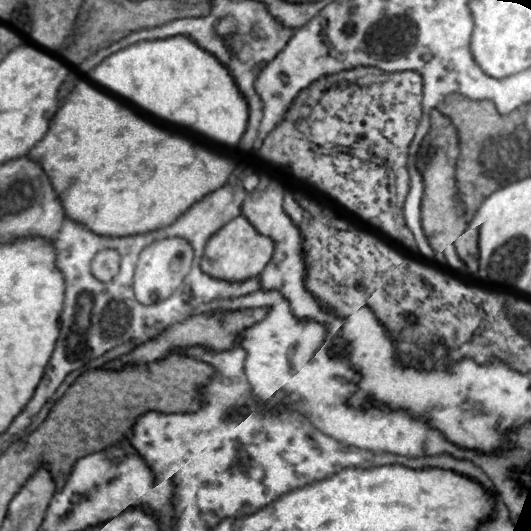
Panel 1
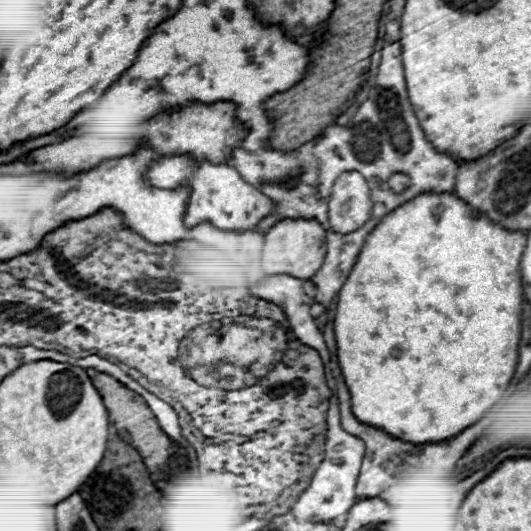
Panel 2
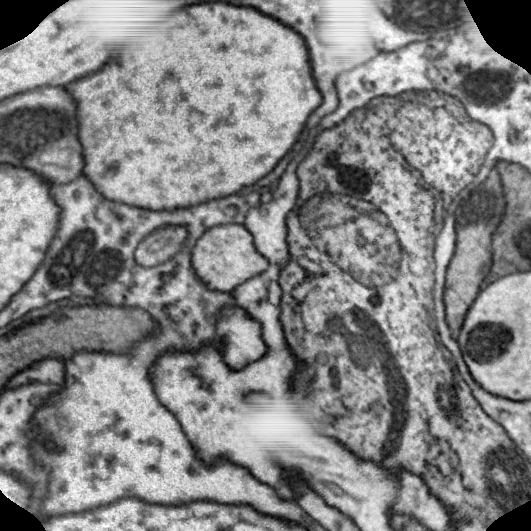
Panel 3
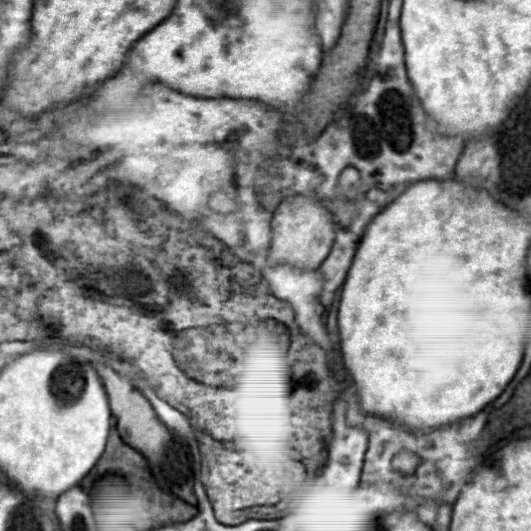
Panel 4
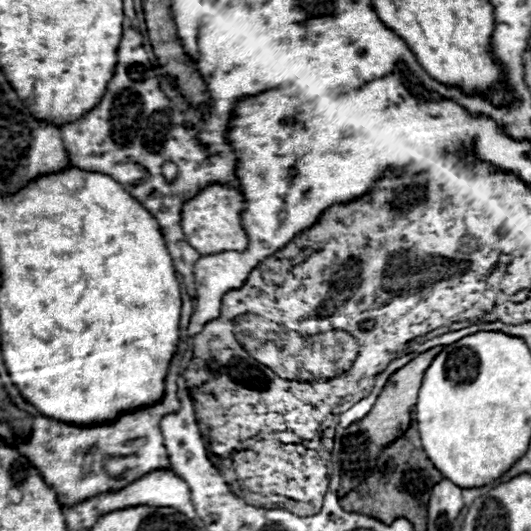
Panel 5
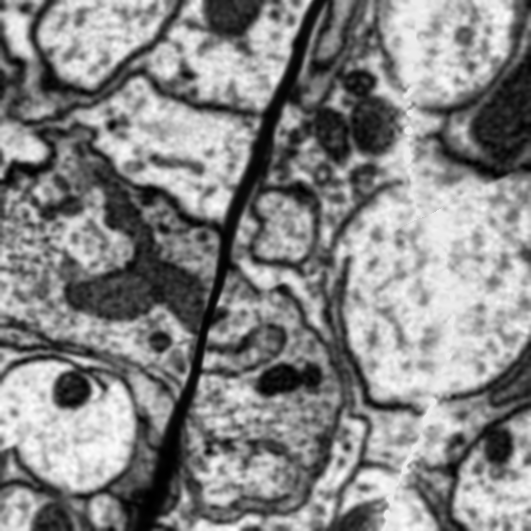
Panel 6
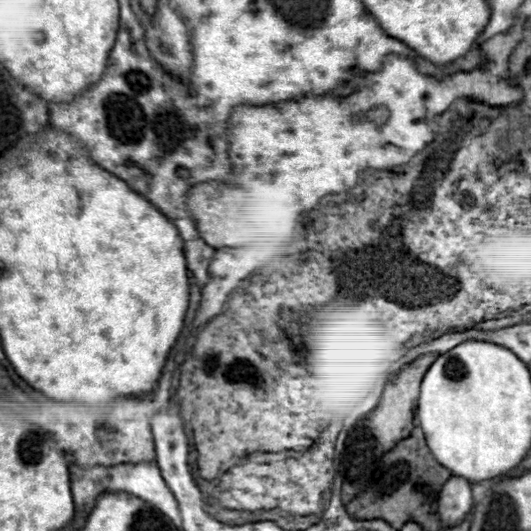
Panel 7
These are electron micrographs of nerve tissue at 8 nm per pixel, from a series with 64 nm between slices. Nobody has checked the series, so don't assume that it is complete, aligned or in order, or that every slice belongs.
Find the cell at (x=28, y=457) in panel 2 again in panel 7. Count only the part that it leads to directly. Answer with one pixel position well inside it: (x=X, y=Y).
(x=476, y=409)

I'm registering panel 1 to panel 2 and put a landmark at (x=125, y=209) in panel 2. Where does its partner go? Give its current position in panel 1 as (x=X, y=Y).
(x=375, y=364)

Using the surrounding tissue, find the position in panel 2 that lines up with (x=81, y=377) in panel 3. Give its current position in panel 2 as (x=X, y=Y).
(x=297, y=52)

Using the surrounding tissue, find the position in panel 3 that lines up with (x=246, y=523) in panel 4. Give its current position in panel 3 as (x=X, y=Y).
(x=477, y=117)

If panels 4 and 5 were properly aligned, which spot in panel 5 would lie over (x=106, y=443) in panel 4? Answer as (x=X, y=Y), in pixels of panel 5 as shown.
(x=419, y=437)

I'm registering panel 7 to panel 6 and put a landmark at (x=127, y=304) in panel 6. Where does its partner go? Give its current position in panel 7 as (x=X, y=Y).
(x=405, y=293)

